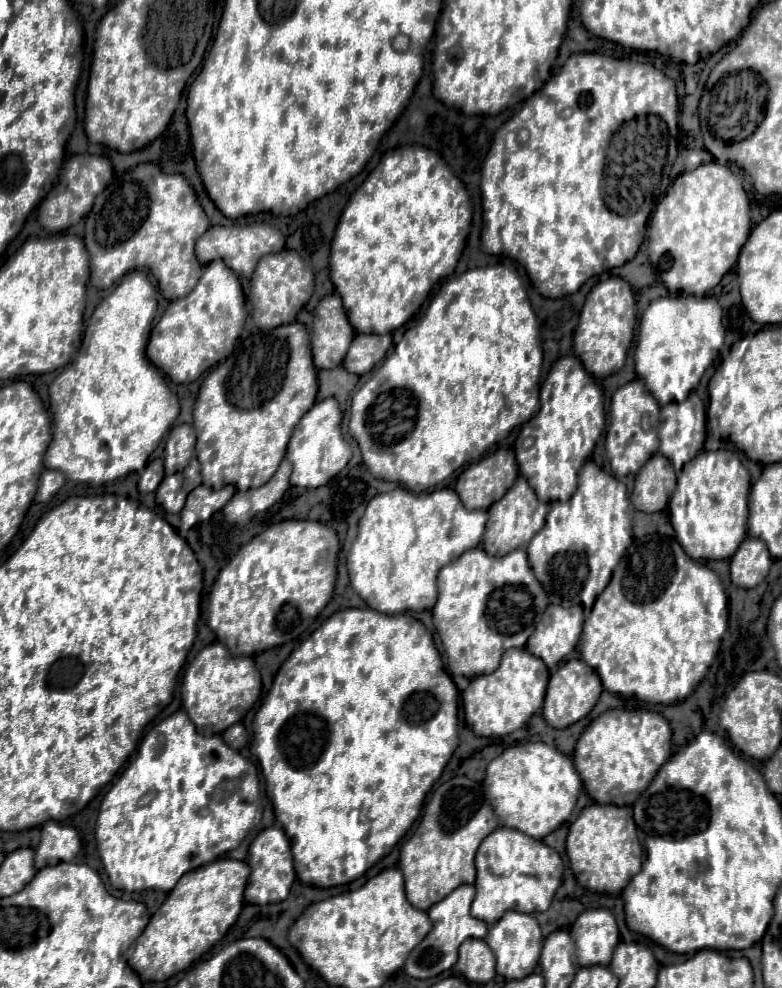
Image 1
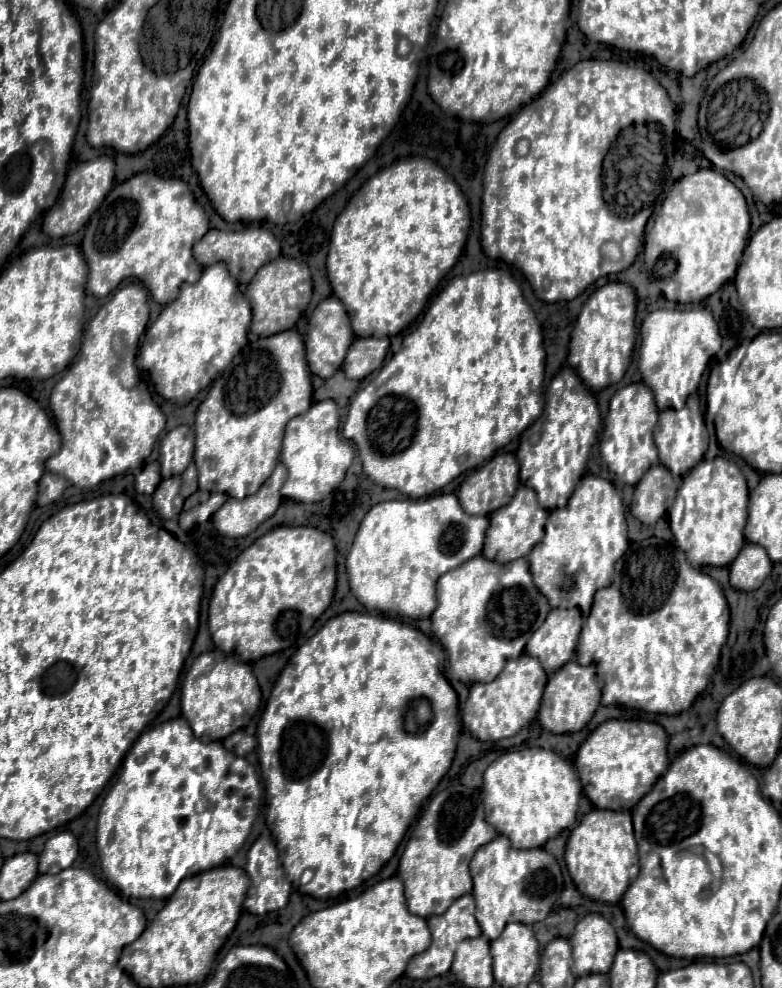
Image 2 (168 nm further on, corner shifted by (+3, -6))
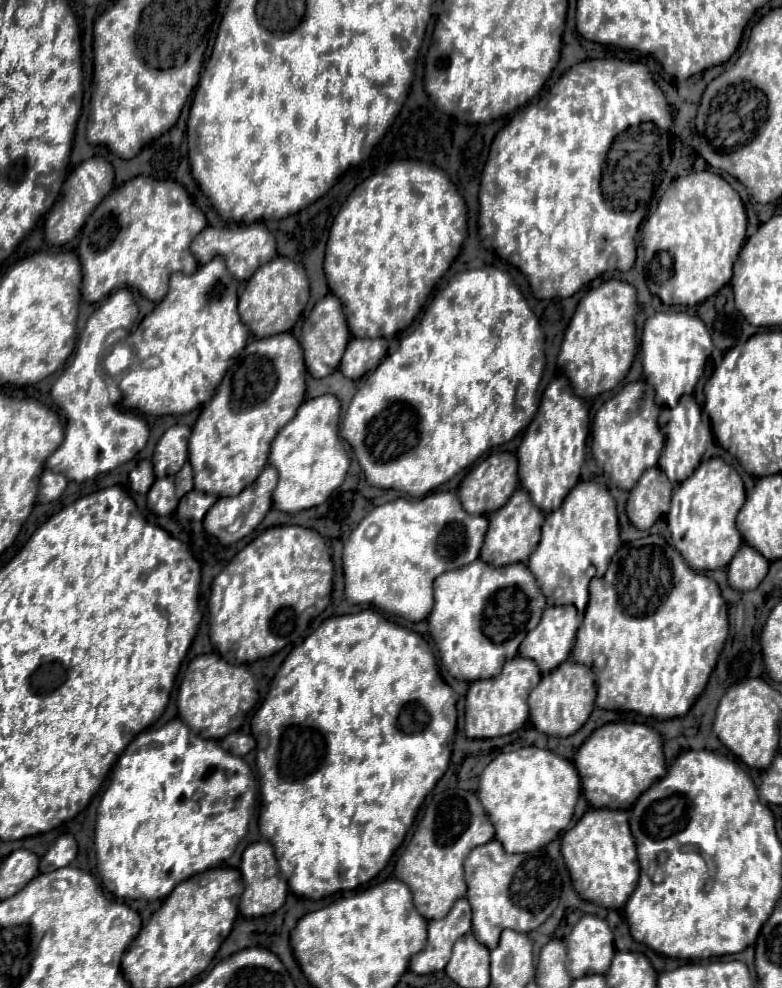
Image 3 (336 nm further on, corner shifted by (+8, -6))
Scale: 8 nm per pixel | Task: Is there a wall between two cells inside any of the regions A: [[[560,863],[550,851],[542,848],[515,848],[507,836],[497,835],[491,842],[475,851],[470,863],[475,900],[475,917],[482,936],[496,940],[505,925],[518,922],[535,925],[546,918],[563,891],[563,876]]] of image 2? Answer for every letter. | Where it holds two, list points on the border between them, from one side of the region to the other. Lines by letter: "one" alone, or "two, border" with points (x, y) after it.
A: one

